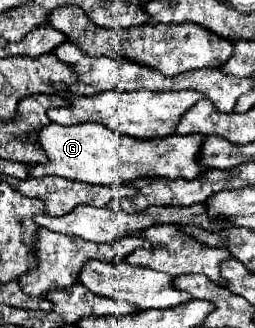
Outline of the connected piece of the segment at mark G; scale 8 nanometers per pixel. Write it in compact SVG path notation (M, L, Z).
M85 122L77 126L47 124L39 128L37 142L47 156L47 164L33 164L29 168L31 176L61 176L85 184L111 186L117 182L133 182L137 178L195 178L207 168L199 164L199 148L203 136L163 136L155 140L137 140L127 134L113 132L107 126Z

